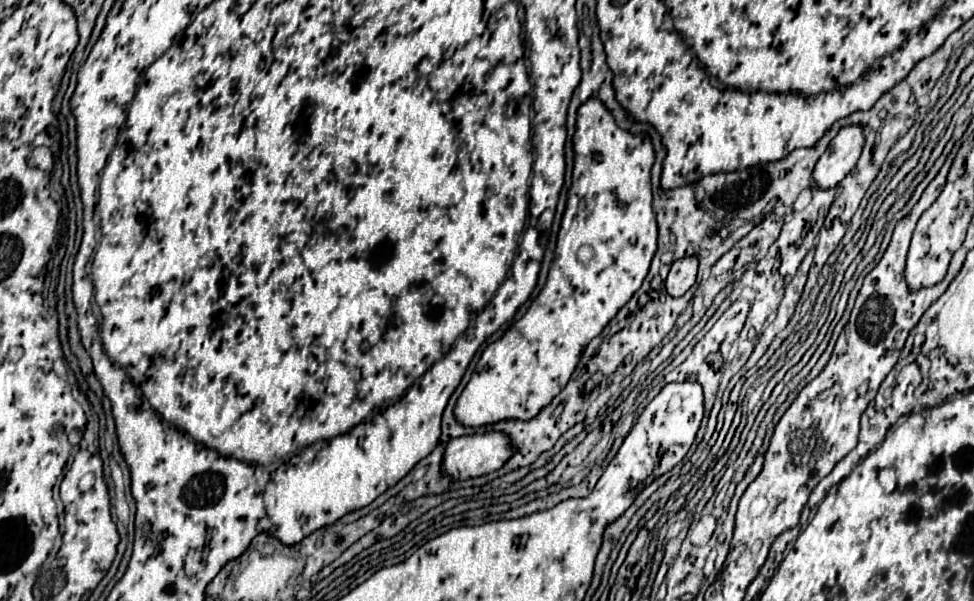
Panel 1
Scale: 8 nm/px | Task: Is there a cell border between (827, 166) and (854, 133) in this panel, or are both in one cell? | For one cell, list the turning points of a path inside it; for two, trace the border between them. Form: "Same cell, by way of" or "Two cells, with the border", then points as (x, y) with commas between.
Same cell, by way of (846, 149)

